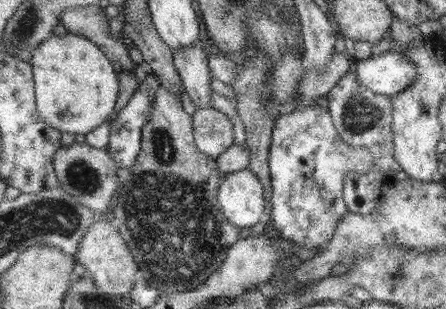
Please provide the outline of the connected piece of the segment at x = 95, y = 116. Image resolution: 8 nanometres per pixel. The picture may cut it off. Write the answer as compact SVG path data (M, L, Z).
M67 32L61 37L50 37L31 51L36 85L36 102L43 119L63 133L90 134L93 129L110 121L118 105L120 74L117 74L110 57L94 42L83 36Z

